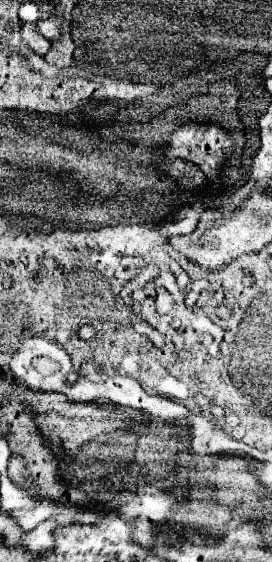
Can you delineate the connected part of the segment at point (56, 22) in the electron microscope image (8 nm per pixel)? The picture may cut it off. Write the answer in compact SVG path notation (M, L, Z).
M48 17L48 19L40 19L36 23L36 33L40 33L46 39L58 39L62 35L62 17Z

